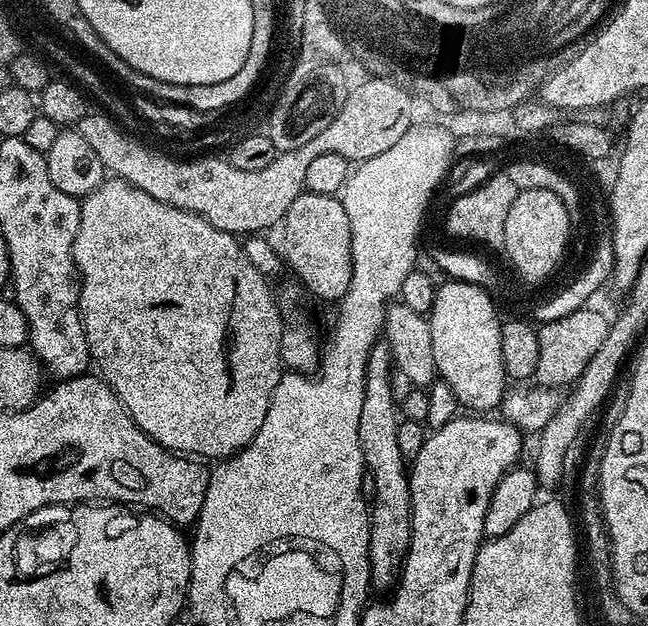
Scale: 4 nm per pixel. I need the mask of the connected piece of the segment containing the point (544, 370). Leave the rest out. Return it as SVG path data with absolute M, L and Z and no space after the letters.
M584 307L566 314L565 317L541 323L536 329L538 334L538 370L534 380L541 388L553 390L567 389L576 384L586 370L591 358L602 347L607 336L609 323L597 311Z

